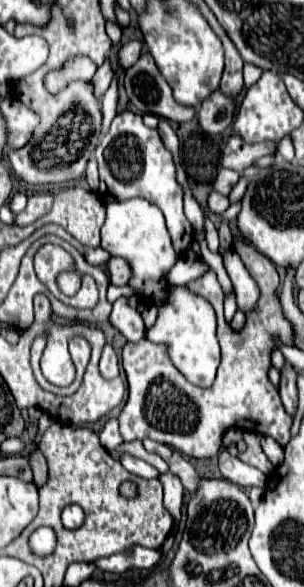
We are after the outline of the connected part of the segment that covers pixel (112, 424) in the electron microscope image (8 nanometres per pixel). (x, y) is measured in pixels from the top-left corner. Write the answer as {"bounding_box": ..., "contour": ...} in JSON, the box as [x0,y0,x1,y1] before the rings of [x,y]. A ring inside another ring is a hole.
{"bounding_box":[100,418,124,452],"contour":[[[110,418],[110,420],[106,422],[106,426],[102,428],[102,432],[100,432],[100,444],[102,444],[108,452],[114,452],[114,450],[118,450],[120,444],[124,444],[124,440],[122,440],[122,436],[120,436],[120,432],[118,432],[118,420],[116,420],[116,418]]]}

